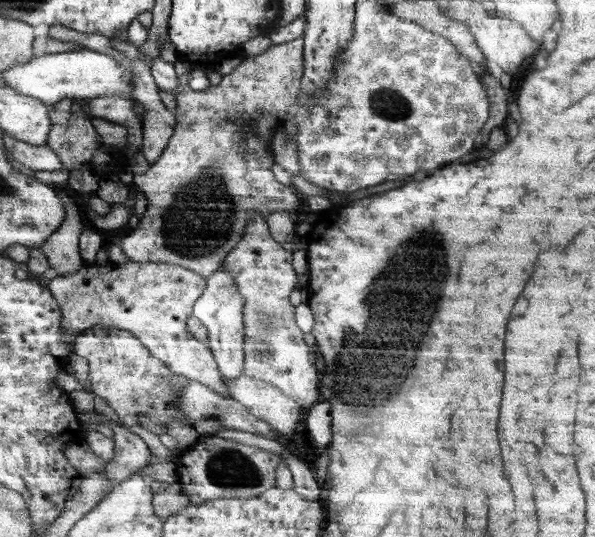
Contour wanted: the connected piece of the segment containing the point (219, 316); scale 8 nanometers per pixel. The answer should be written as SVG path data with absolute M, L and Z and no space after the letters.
M221 267L211 279L207 279L209 287L205 295L195 305L195 317L203 321L203 325L209 327L209 347L213 349L213 355L217 357L217 363L221 367L223 377L237 379L247 371L247 353L245 353L245 317L243 309L247 299L241 295L239 285L235 285L235 279L229 275L225 267Z

